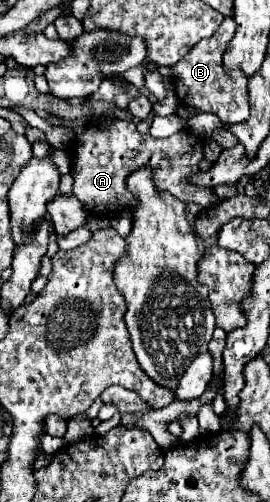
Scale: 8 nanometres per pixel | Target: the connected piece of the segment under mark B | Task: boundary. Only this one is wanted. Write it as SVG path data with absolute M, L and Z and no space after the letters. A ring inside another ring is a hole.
M229 16L221 22L217 32L209 40L201 40L193 52L187 52L181 62L171 66L171 80L181 104L195 108L197 112L211 112L221 118L223 124L237 124L249 118L249 100L247 100L247 76L243 70L225 72L223 54L227 44L235 34L235 20Z

